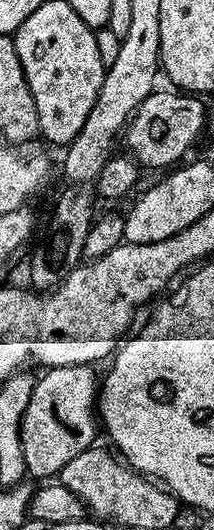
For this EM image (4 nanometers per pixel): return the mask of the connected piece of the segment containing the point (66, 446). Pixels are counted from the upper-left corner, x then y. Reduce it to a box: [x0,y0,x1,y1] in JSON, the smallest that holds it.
[21,365,99,481]

